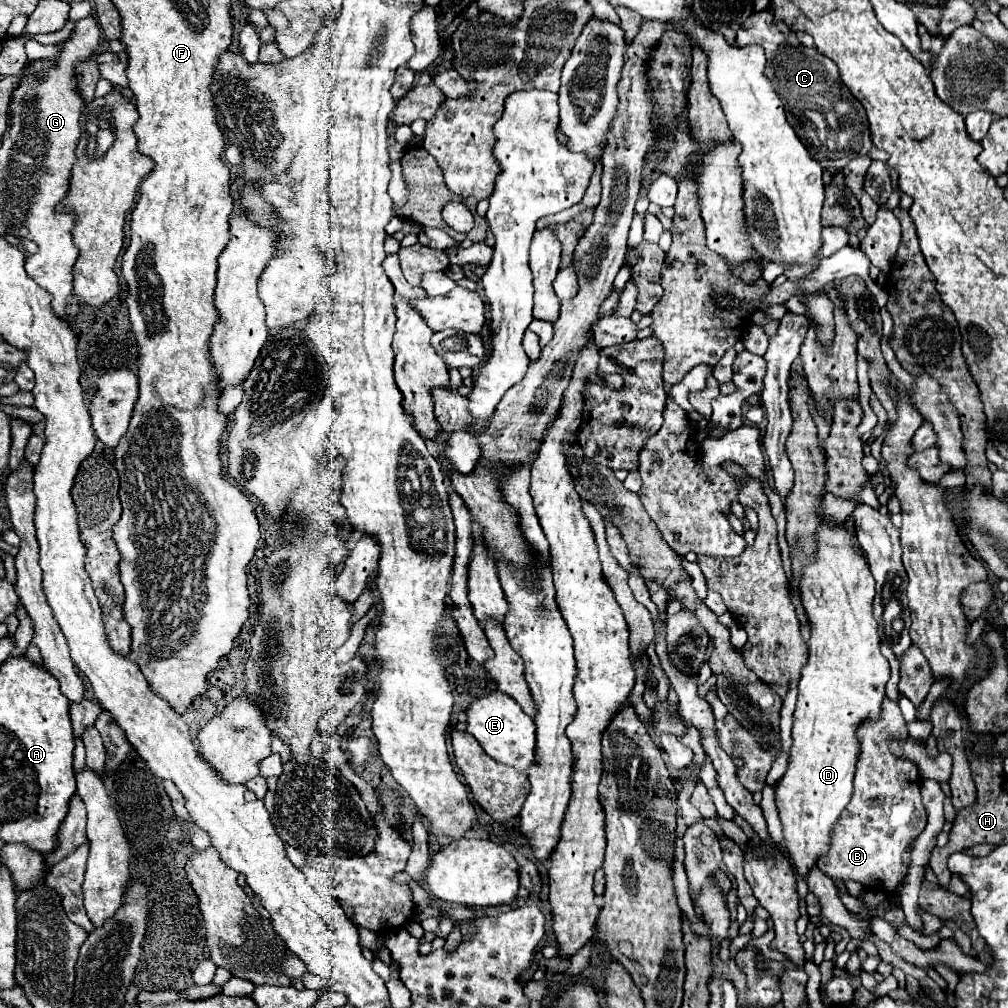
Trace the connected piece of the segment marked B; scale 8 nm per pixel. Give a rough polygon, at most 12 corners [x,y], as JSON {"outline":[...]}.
{"outline":[[900,707],[858,729],[854,793],[818,869],[896,893],[924,831]]}

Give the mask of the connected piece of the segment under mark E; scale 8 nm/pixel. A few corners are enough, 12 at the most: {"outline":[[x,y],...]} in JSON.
{"outline":[[494,689],[466,709],[466,731],[498,763],[528,771],[536,727]]}

